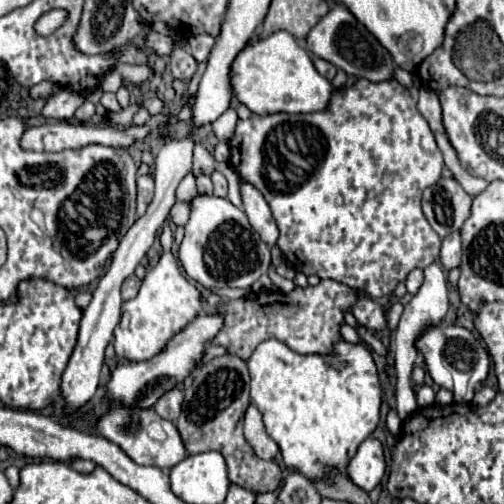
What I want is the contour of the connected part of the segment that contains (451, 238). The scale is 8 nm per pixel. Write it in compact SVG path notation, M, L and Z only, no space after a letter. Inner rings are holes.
M460 231L450 233L450 235L442 241L440 261L442 261L442 267L444 267L446 271L450 271L452 267L458 267L458 265L460 265L460 247L462 247Z

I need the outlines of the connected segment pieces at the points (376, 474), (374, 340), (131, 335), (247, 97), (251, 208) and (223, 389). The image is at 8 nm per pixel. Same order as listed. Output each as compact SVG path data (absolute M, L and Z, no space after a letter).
M368 437L358 447L346 473L358 487L362 487L364 491L372 491L386 473L386 457L382 443L376 437Z
M360 325L356 328L356 331L358 331L360 337L362 337L362 339L364 339L364 341L366 341L366 343L368 343L372 349L378 353L378 355L384 355L384 357L388 355L388 351L386 351L388 347L386 347L386 345L384 345L384 343L382 343L382 341L380 341L380 339L377 338L369 329Z
M166 247L156 267L152 267L142 279L138 295L126 301L122 309L130 313L130 323L126 329L114 331L116 355L128 361L146 361L166 349L166 343L202 311L202 303L200 291L184 277L178 261L170 253L170 247Z
M276 31L268 35L266 39L258 39L258 37L250 39L230 65L230 85L236 99L244 103L256 115L272 115L272 113L282 113L282 111L286 113L322 111L326 109L330 93L332 93L332 83L314 69L312 59L308 57L306 49L302 49L288 31Z
M240 179L240 195L242 195L242 203L244 203L244 211L250 219L252 229L256 229L256 233L262 237L264 243L268 245L276 245L278 239L278 227L272 219L270 207L264 201L262 193L248 181Z
M234 355L214 357L194 377L192 385L184 389L182 415L178 419L178 431L184 447L190 455L202 451L220 451L226 459L228 479L252 493L274 491L282 481L282 471L276 461L264 461L256 457L252 447L246 443L242 433L242 419L250 403L250 375L246 361Z

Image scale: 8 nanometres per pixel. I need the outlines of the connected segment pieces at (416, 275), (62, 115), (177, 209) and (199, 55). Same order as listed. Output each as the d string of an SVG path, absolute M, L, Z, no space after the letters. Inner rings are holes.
M420 269L410 271L410 275L406 277L406 289L408 289L408 293L412 293L412 295L414 295L414 293L420 289L422 281L424 281L424 275L422 275L422 271L420 271Z
M62 89L58 91L56 95L52 95L50 99L46 99L40 115L44 119L56 119L56 121L68 121L74 111L82 105L84 97L78 95L78 93L72 93L68 89Z
M178 201L178 203L172 207L172 213L170 213L172 223L176 223L176 225L184 225L184 223L188 221L188 217L190 217L190 205Z
M206 33L204 35L196 35L196 37L192 37L190 41L188 41L188 45L190 45L190 53L194 55L194 59L200 63L200 61L206 61L208 59L208 55L210 55L210 51L212 51L212 47L214 47L214 37L208 37Z

